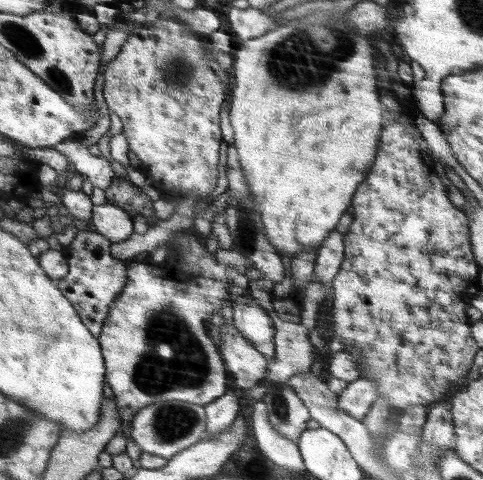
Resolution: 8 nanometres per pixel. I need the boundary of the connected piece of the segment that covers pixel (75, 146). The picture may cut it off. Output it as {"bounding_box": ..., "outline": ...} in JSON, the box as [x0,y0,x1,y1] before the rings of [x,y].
{"bounding_box":[53,139,115,190],"outline":[[[67,139],[60,144],[53,146],[74,163],[74,171],[86,175],[91,181],[92,187],[105,190],[115,175],[112,171],[110,158],[105,155],[94,156],[88,151],[88,147],[82,145],[80,139]]]}

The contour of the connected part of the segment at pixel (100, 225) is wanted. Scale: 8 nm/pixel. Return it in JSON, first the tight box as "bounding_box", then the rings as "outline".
{"bounding_box":[91,203,134,243],"outline":[[[112,203],[93,205],[91,224],[95,231],[105,236],[112,243],[126,240],[134,230],[131,216],[119,206]]]}

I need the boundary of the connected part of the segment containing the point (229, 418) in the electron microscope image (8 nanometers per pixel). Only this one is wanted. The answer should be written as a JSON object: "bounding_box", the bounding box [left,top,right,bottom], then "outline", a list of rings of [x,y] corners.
{"bounding_box":[204,391,239,438],"outline":[[[228,391],[223,397],[204,405],[207,414],[206,436],[214,438],[220,431],[226,430],[238,417],[239,395]]]}

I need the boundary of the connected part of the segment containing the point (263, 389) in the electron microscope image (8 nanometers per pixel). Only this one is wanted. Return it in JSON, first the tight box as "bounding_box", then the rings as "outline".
{"bounding_box":[258,370,311,444],"outline":[[[266,370],[258,394],[265,402],[270,424],[288,441],[297,444],[301,434],[308,429],[306,422],[311,418],[310,411],[287,382],[272,383],[267,380],[269,378],[270,373]]]}

